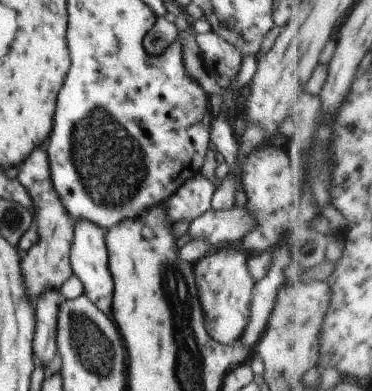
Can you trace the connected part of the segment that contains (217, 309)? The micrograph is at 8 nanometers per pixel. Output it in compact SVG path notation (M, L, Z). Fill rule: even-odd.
M224 246L208 252L194 266L208 335L219 344L232 345L240 342L248 327L253 291L257 284L250 275L248 266L246 254L242 250L235 250L233 246Z

